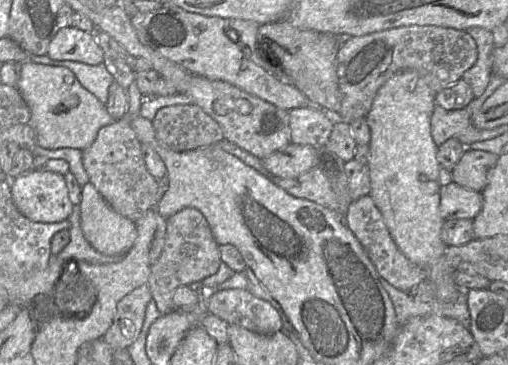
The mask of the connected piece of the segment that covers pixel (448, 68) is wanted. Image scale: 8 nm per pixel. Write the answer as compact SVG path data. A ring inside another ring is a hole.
M412 25L352 36L337 54L338 86L341 94L340 109L332 114L335 120L351 124L366 117L378 90L394 74L406 69L418 71L433 89L440 92L456 83L478 59L475 40L464 30L432 25Z

